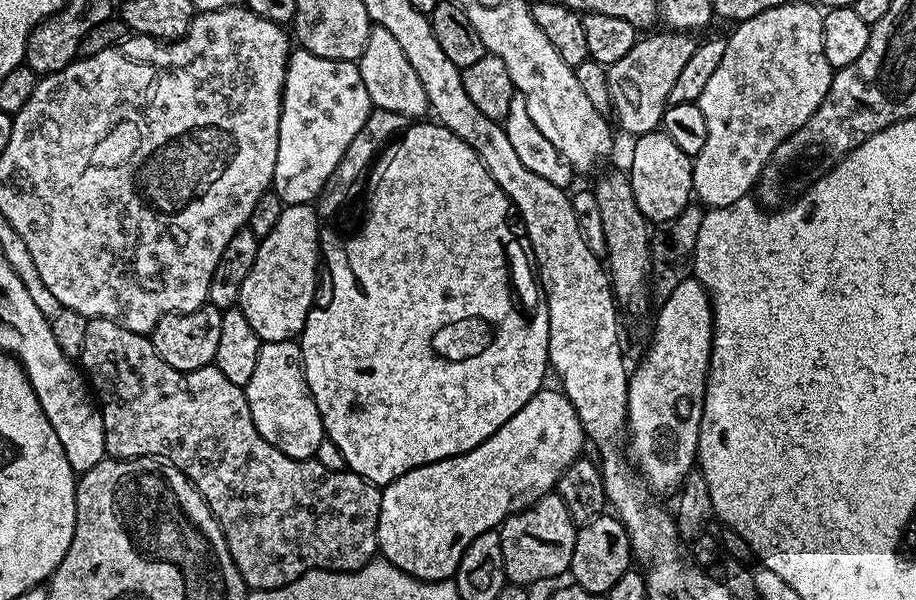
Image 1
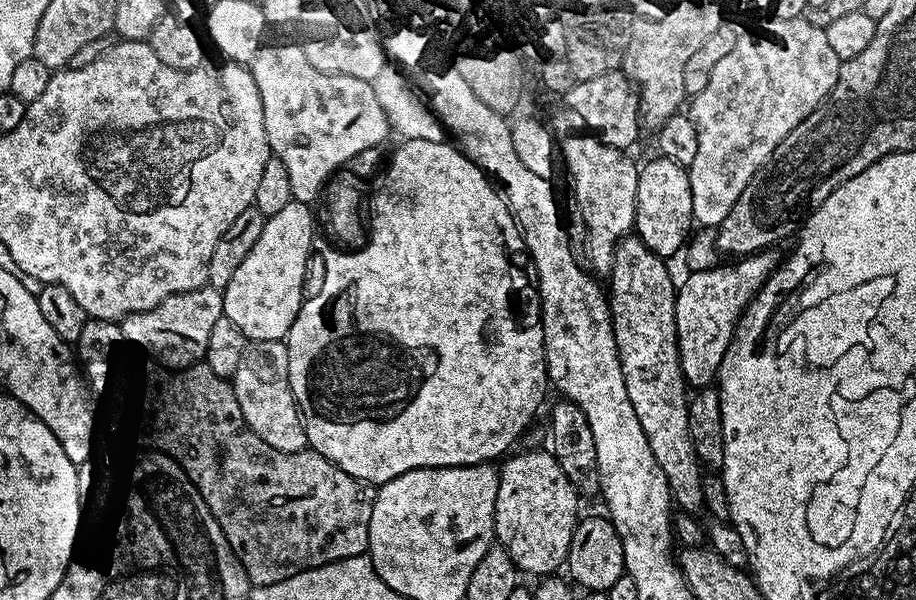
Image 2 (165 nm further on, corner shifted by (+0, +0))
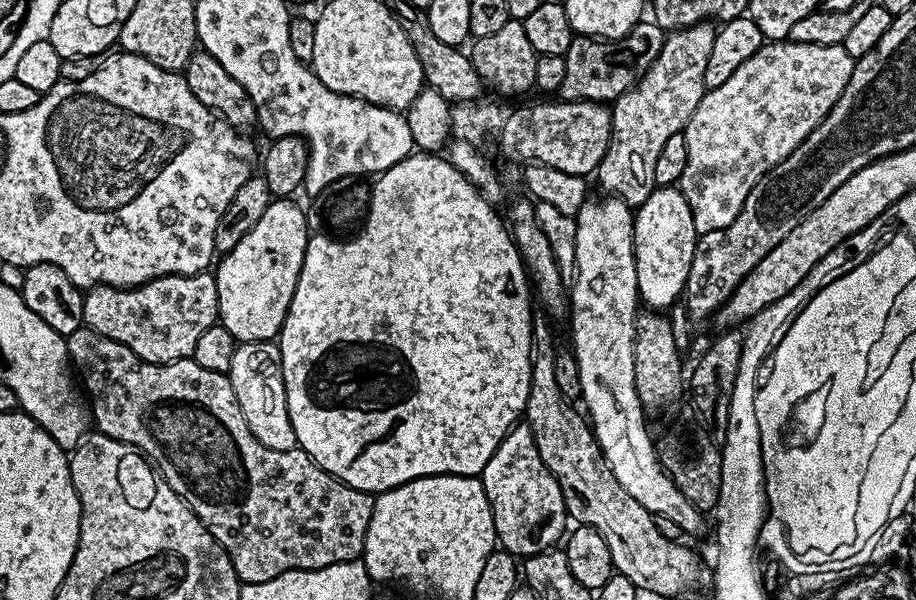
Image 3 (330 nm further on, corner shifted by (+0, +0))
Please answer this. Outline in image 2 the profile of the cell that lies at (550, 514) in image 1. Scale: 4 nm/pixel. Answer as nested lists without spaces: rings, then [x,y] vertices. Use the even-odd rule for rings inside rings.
[[[551,451],[520,452],[511,456],[498,468],[500,481],[494,506],[494,536],[521,573],[544,578],[555,573],[556,567],[559,564],[561,567],[568,559],[570,538],[578,523],[578,495]]]

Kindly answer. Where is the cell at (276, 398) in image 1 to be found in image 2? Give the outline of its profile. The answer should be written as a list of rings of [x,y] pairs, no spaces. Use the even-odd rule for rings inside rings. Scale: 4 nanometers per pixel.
[[[249,340],[230,383],[250,430],[254,430],[262,442],[283,452],[302,452],[308,448],[300,409],[296,407],[296,399],[290,390],[288,346],[284,340]]]

